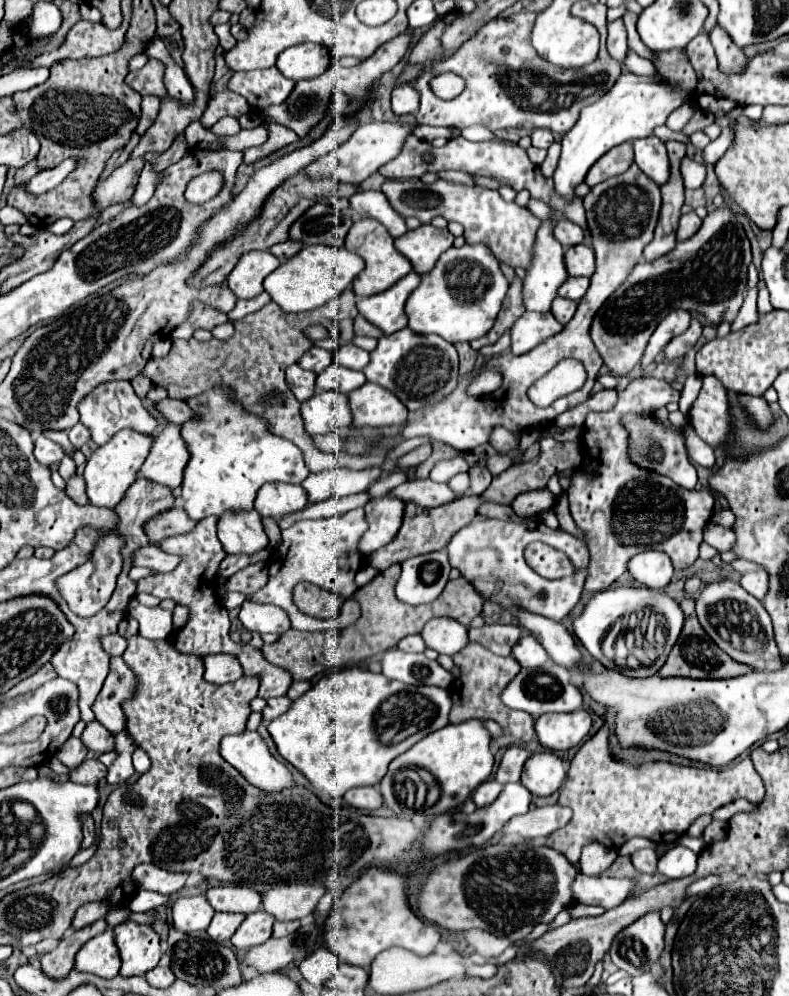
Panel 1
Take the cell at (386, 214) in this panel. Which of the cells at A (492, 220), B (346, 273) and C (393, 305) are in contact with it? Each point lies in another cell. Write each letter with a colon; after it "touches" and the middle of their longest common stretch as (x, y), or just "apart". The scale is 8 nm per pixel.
A: touches (391, 205)
B: apart
C: apart

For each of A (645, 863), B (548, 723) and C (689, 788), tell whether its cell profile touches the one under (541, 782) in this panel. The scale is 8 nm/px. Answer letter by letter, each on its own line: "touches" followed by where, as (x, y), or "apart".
A: apart
B: touches (550, 750)
C: touches (565, 778)

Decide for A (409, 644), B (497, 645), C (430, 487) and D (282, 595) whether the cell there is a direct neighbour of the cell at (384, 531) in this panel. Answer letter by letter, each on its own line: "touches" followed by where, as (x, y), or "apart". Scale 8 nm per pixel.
A: apart
B: apart
C: touches (397, 497)
D: touches (363, 533)

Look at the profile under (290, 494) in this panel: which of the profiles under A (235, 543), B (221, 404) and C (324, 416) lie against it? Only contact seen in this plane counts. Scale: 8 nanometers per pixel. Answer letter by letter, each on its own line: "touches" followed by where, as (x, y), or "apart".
A: touches (257, 512)
B: touches (272, 482)
C: apart

